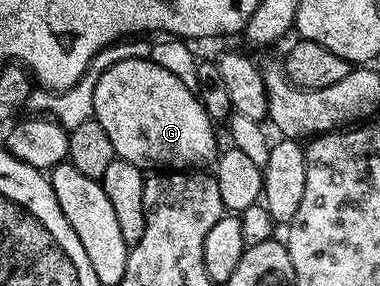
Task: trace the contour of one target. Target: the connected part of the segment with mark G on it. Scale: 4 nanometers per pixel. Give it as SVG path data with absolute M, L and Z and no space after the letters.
M120 58L114 66L100 73L94 86L92 114L102 130L106 130L117 157L141 170L200 170L217 159L216 132L212 129L215 128L214 121L206 114L195 91L184 86L174 74L156 65L151 58Z

